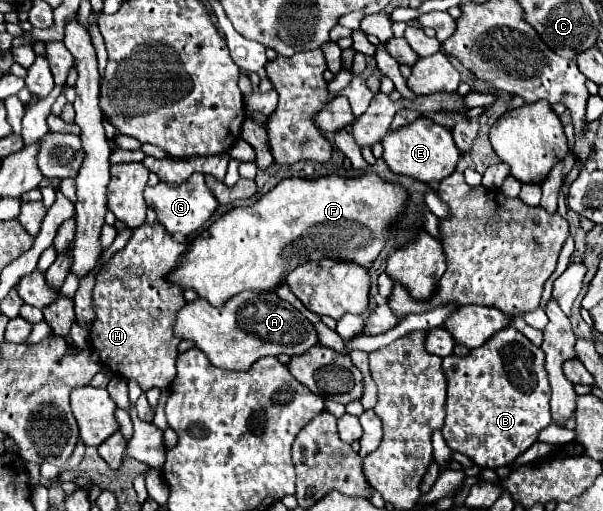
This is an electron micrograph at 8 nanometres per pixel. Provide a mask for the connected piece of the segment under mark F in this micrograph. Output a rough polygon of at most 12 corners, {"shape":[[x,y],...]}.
{"shape":[[377,174],[285,178],[169,280],[223,306],[311,260],[369,268],[401,212]]}

